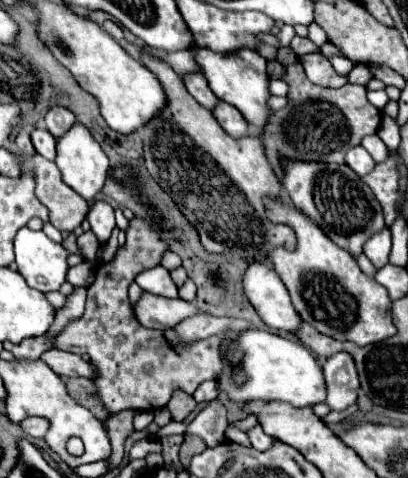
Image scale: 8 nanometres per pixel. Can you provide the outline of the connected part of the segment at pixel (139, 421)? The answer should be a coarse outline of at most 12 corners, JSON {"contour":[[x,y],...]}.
{"contour":[[136,411],[134,430],[146,429],[152,423],[152,411]]}

